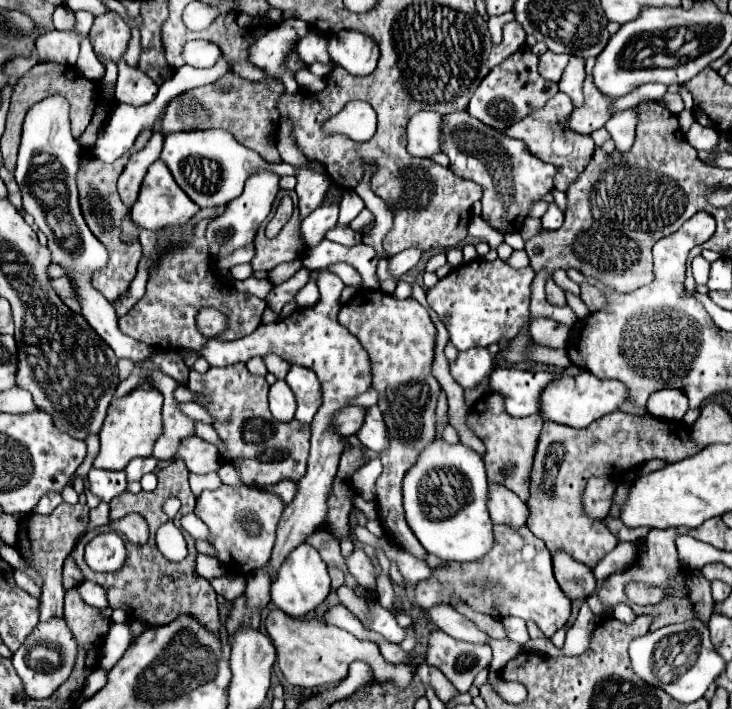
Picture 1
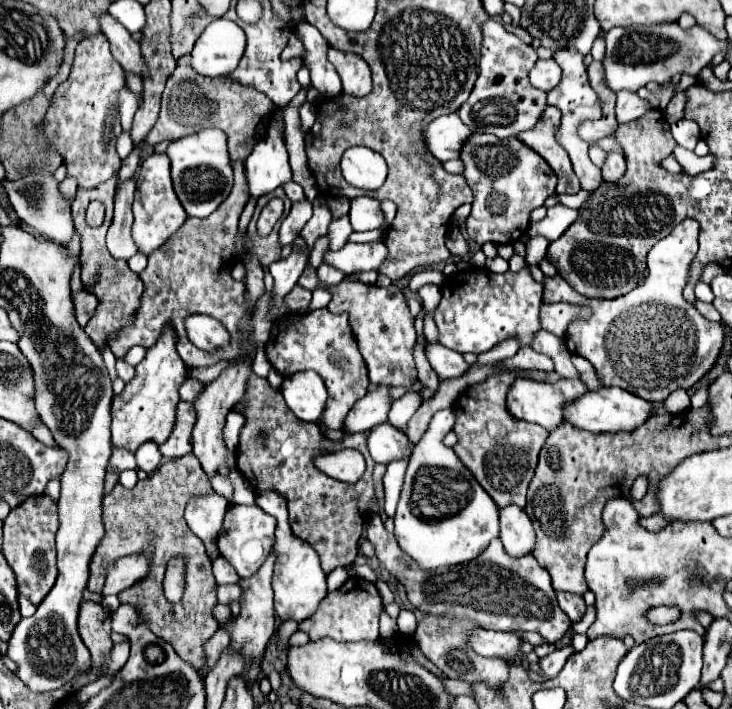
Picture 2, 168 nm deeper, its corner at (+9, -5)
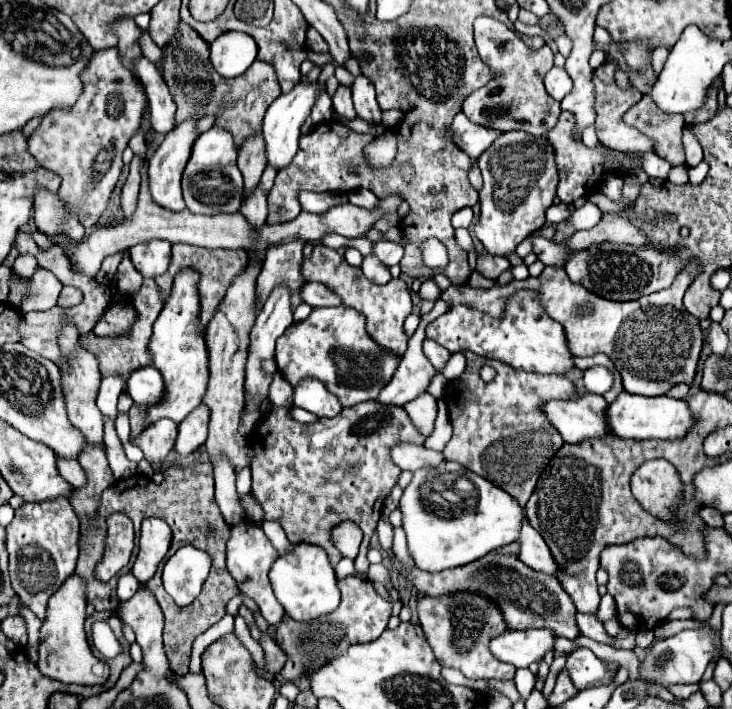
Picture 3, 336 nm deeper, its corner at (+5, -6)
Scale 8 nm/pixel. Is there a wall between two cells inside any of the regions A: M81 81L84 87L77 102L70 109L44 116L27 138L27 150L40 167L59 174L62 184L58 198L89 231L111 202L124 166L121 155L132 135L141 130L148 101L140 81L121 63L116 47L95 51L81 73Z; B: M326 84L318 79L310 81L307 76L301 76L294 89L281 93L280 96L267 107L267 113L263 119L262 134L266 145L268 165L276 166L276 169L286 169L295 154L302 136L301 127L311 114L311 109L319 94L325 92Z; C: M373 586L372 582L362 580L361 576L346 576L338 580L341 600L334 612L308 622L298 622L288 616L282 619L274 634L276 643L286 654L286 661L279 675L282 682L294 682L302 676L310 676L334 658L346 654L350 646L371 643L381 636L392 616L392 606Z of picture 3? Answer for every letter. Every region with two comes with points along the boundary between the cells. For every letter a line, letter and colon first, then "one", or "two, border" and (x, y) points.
A: one
B: one
C: one

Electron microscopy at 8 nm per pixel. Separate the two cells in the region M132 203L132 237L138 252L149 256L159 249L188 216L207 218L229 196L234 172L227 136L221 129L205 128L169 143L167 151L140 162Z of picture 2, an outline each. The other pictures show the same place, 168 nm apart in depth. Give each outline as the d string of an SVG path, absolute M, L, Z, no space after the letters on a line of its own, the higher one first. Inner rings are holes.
M205 128L169 143L165 151L170 162L173 190L187 216L207 218L229 196L234 172L227 136L221 129Z
M166 153L152 154L145 161L140 162L135 178L136 191L132 203L132 215L134 215L132 237L138 246L138 252L149 256L185 223L188 216L173 190L170 162Z

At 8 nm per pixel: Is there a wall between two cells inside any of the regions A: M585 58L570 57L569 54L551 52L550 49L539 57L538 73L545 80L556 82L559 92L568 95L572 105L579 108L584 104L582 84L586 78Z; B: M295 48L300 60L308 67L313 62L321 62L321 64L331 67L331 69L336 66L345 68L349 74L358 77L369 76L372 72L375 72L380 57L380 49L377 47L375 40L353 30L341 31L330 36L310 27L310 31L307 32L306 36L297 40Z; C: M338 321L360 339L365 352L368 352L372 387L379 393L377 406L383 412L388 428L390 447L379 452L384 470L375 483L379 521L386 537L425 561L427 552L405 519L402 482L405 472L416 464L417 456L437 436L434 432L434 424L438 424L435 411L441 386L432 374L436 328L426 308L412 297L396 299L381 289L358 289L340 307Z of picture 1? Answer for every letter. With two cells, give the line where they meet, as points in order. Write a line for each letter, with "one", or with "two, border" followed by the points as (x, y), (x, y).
A: two, border (571, 57), (567, 61), (557, 83)
B: two, border (330, 36), (328, 38), (327, 51), (331, 60), (336, 65)
C: one

